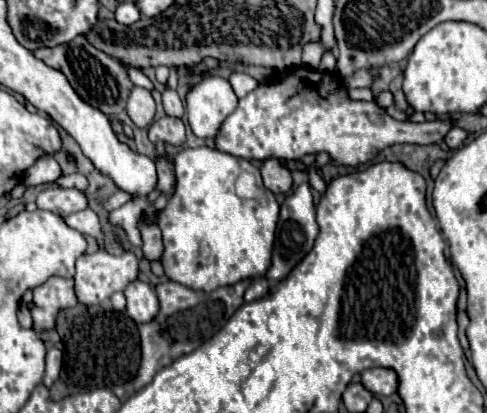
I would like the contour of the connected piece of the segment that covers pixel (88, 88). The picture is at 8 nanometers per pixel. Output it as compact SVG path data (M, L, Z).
M77 36L69 44L59 44L55 48L39 48L33 54L39 60L43 60L47 66L63 72L69 84L73 86L73 90L79 94L79 98L91 104L93 108L99 108L107 116L117 116L125 110L125 102L129 98L129 92L133 90L133 82L129 80L129 74L117 60L105 56L105 52L91 46L83 36Z

